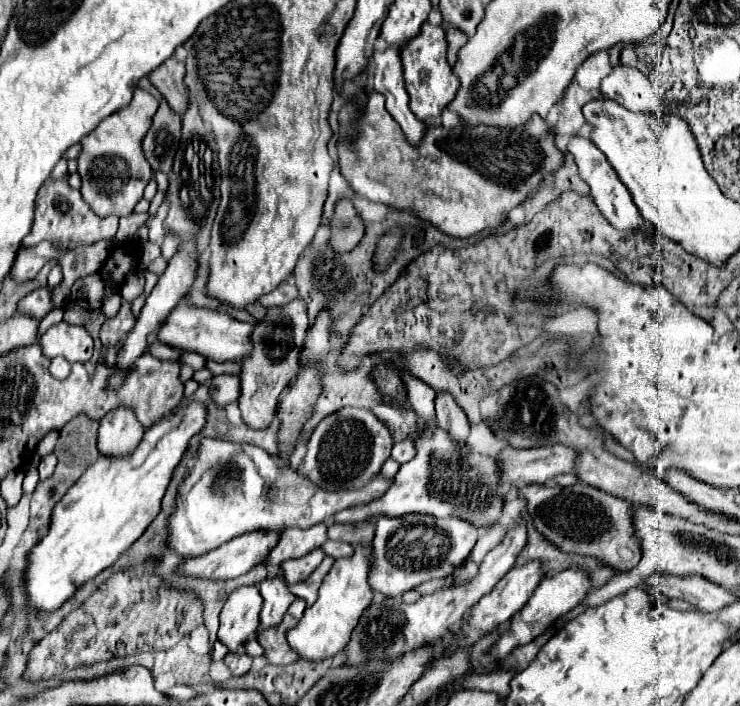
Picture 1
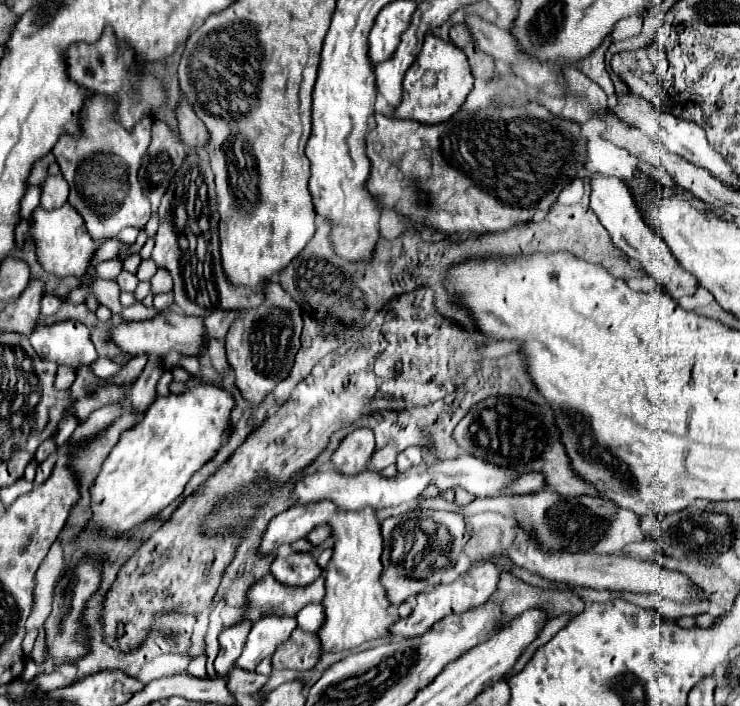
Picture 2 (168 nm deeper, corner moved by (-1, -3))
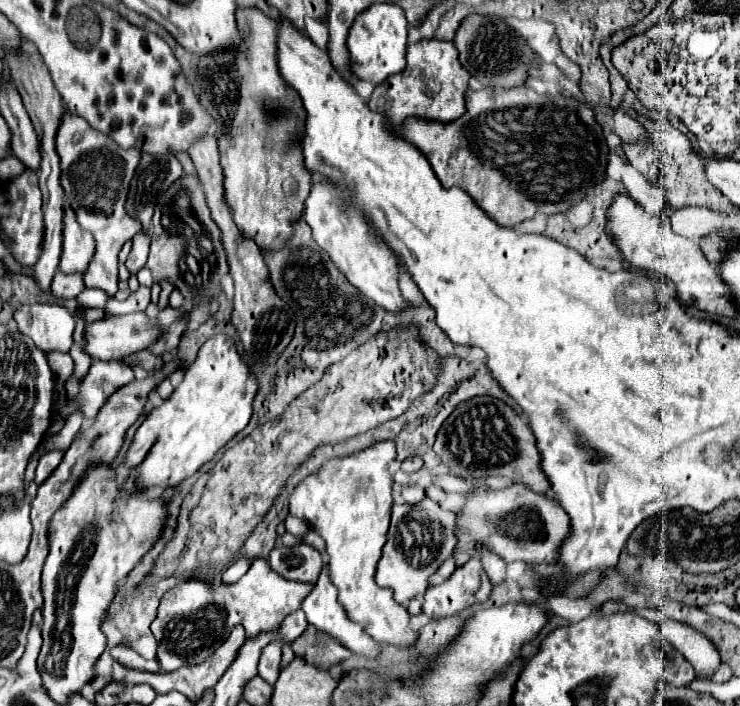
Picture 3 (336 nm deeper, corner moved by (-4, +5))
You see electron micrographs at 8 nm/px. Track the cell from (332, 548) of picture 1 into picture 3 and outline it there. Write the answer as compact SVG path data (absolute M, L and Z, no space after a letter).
M309 530L308 534L305 534L301 540L316 548L320 553L324 553L326 549L326 544L324 540L319 536L318 533L315 533L313 530Z

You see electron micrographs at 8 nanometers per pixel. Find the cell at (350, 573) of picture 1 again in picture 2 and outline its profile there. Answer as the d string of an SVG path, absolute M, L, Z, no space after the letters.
M321 500L317 504L291 506L287 512L275 516L269 522L269 528L263 536L259 550L275 552L281 544L293 544L295 540L301 538L301 534L309 534L313 528L323 524L331 528L335 546L325 572L325 588L327 588L327 594L323 598L325 624L319 632L319 638L325 652L351 650L361 646L363 642L387 636L389 628L399 620L399 616L391 616L387 612L391 602L387 600L387 592L379 582L383 538L375 510L365 508L357 512L341 512L329 500Z

